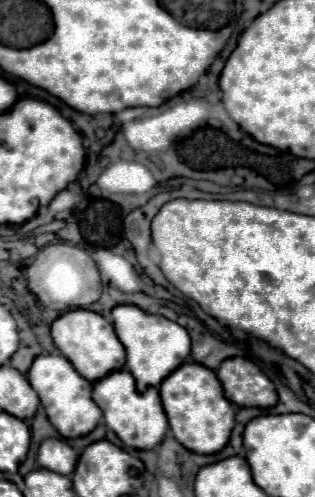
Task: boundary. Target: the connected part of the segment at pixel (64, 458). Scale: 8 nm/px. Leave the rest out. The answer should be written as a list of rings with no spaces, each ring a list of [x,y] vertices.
[[[50,438],[40,444],[38,464],[40,468],[50,468],[52,472],[62,472],[62,476],[70,476],[74,472],[74,464],[78,462],[76,452],[60,438]]]

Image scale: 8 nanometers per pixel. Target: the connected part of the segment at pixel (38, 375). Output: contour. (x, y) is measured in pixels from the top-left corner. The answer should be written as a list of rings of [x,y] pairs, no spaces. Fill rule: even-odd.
[[[38,356],[26,376],[30,380],[30,386],[40,396],[50,424],[58,430],[62,438],[80,438],[96,428],[98,420],[102,418],[102,410],[94,404],[94,400],[90,400],[90,388],[94,388],[94,384],[78,376],[78,372],[74,372],[72,364],[64,356]]]

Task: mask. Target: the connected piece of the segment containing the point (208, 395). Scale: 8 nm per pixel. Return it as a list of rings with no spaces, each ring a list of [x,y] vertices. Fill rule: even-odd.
[[[182,364],[160,384],[160,398],[164,412],[168,416],[174,438],[196,454],[216,454],[220,452],[234,428],[234,404],[224,398],[222,386],[216,374],[200,364]]]

